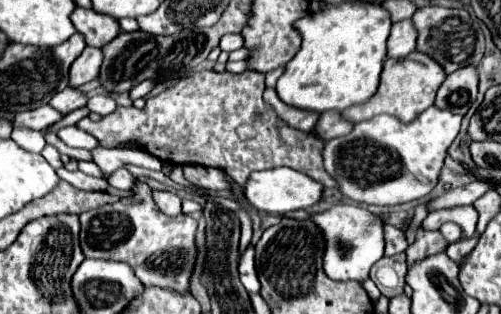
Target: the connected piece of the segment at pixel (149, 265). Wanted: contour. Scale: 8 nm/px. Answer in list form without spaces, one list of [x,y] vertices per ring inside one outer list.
[[[138,181],[138,185],[134,187],[136,197],[132,199],[120,199],[116,205],[104,205],[100,209],[94,211],[86,211],[80,215],[80,247],[82,253],[86,257],[92,259],[112,259],[112,261],[124,261],[128,263],[136,277],[146,285],[146,287],[166,287],[172,289],[176,293],[186,293],[190,291],[190,275],[194,271],[194,263],[196,263],[196,227],[198,221],[190,215],[164,215],[162,211],[158,211],[152,195],[150,195],[150,187],[142,181]]]

